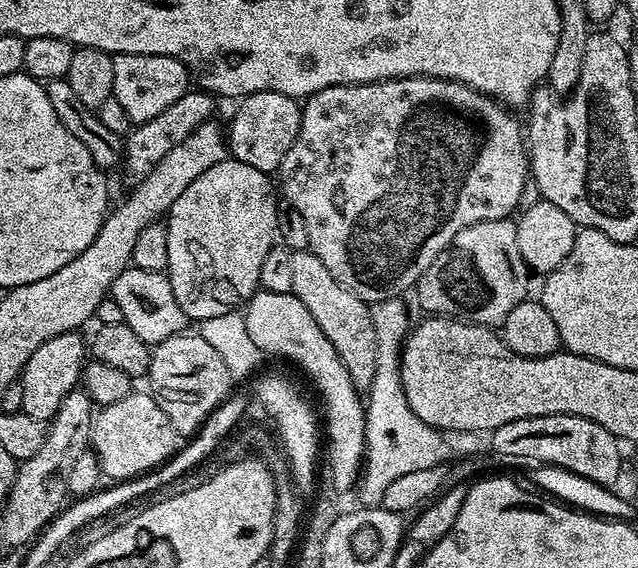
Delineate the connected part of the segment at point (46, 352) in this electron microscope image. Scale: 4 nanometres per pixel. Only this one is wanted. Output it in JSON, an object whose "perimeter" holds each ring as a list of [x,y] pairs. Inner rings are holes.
{"perimeter":[[[80,333],[51,336],[47,344],[39,344],[21,369],[19,381],[23,386],[22,411],[35,420],[48,423],[57,414],[59,404],[82,381],[83,367],[87,361],[87,342]],[[86,354],[86,355],[85,355]]]}

